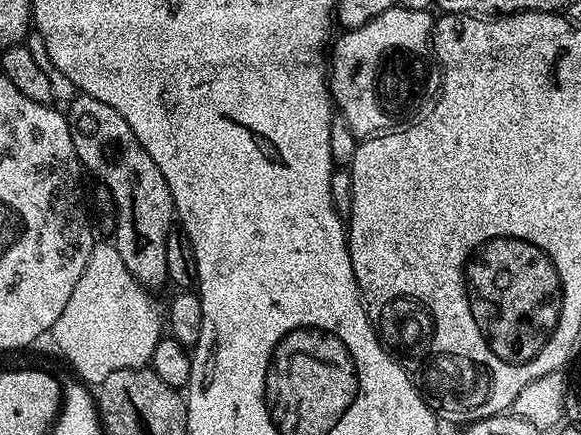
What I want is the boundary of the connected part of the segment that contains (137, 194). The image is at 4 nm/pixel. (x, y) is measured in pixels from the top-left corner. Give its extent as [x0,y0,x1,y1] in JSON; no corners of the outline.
[64,93,176,288]

